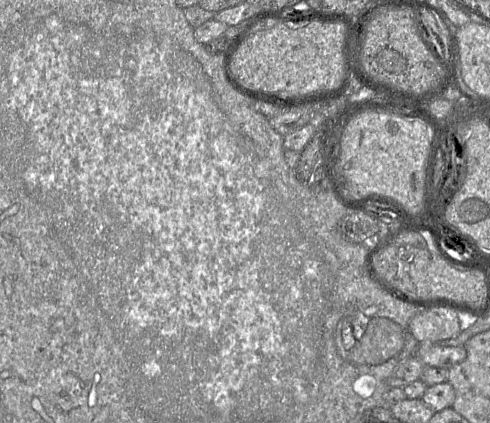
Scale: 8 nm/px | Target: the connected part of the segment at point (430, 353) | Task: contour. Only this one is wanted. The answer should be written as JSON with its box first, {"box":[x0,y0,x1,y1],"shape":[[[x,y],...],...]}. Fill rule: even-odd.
{"box":[416,343,465,369],"shape":[[[419,343],[416,355],[426,367],[450,369],[465,360],[464,346],[448,347],[438,343]]]}

